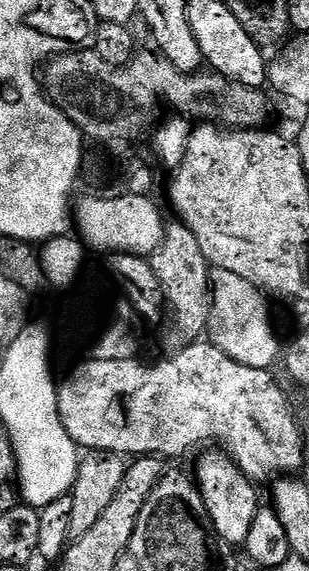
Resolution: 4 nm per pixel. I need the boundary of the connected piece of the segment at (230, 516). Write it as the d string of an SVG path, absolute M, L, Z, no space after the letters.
M215 450L204 451L198 457L198 459L200 458L199 469L193 472L199 493L205 502L205 510L213 522L215 534L226 544L246 545L249 530L253 527L253 518L257 518L261 507L259 496L255 493L256 485L248 480L226 455L220 454L218 451L215 451L216 453L211 451Z

